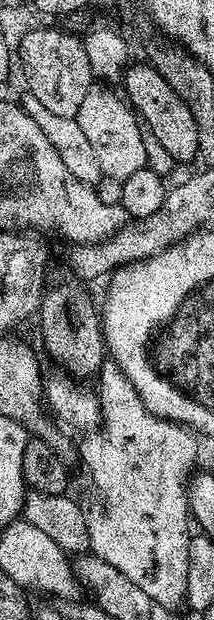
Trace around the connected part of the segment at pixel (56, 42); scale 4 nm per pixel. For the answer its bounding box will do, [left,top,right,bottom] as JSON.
[16,28,95,118]

